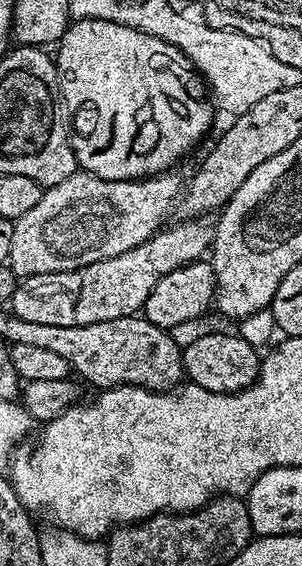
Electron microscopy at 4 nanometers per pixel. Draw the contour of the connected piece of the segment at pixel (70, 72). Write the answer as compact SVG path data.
M91 16L81 17L73 20L68 26L68 30L60 38L55 46L54 60L56 63L56 76L60 78L60 95L63 104L69 110L76 109L76 114L71 114L70 129L72 149L76 152L77 166L83 172L93 173L96 177L101 177L107 181L139 181L141 179L152 179L157 175L164 175L168 168L175 161L180 161L204 136L208 133L208 128L212 125L212 109L214 105L211 100L199 101L194 94L188 90L188 85L184 82L184 76L190 70L190 62L185 57L182 50L176 45L172 45L169 41L157 37L153 33L145 32L133 25L123 25L117 21L108 21L104 17Z

